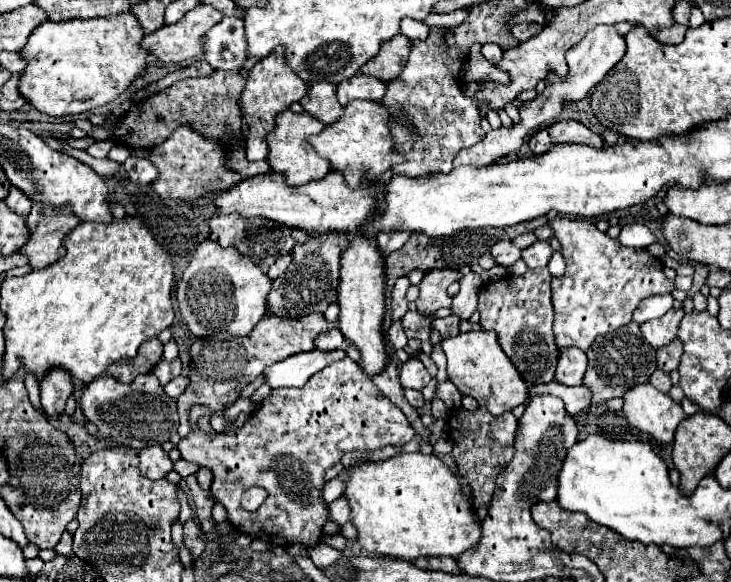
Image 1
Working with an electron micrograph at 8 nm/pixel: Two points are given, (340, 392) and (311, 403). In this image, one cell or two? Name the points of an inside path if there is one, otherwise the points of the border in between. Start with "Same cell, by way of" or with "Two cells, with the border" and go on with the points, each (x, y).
Same cell, by way of (323, 393)

